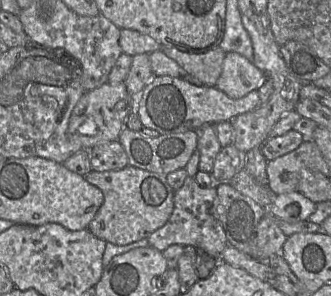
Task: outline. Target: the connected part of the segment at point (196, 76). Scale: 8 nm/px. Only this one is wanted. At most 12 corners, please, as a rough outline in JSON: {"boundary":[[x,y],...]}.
{"boundary":[[162,46],[198,86],[215,86],[228,53]]}

